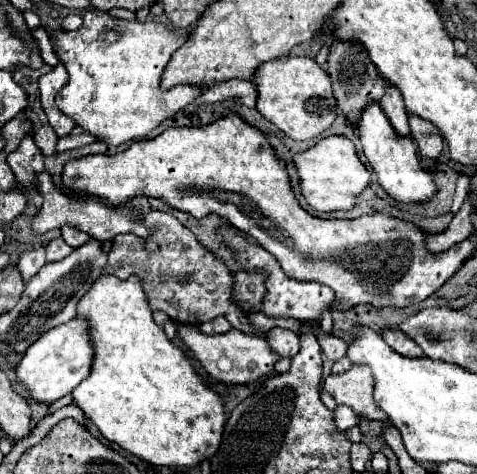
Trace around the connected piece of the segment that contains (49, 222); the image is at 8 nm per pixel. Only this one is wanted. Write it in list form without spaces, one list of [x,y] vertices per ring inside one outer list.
[[[46,171],[38,173],[36,181],[38,181],[38,189],[44,197],[44,203],[42,203],[42,209],[32,219],[32,231],[34,233],[46,233],[50,229],[56,229],[56,227],[62,227],[68,223],[68,225],[88,233],[90,237],[94,237],[98,241],[112,241],[120,233],[136,233],[142,239],[146,239],[150,235],[148,227],[144,227],[144,221],[142,221],[144,215],[140,215],[140,213],[124,213],[120,207],[110,207],[110,205],[96,201],[96,199],[90,199],[90,197],[74,199],[74,197],[62,193],[54,185],[50,173],[46,173]]]

